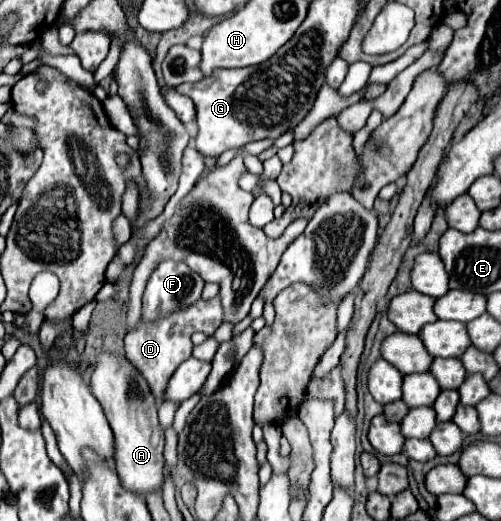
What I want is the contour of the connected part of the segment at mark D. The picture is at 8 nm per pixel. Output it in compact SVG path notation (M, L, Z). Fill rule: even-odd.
M217 295L209 301L197 299L197 303L185 307L185 309L173 311L173 315L155 319L155 323L139 321L137 327L125 335L125 355L147 379L157 401L161 401L161 395L163 395L165 385L169 381L169 375L173 375L173 371L185 359L191 357L191 349L193 349L191 335L195 331L203 331L205 335L213 335L217 331L217 327L223 323L223 317L225 315L223 315L223 307L221 307L221 299Z

